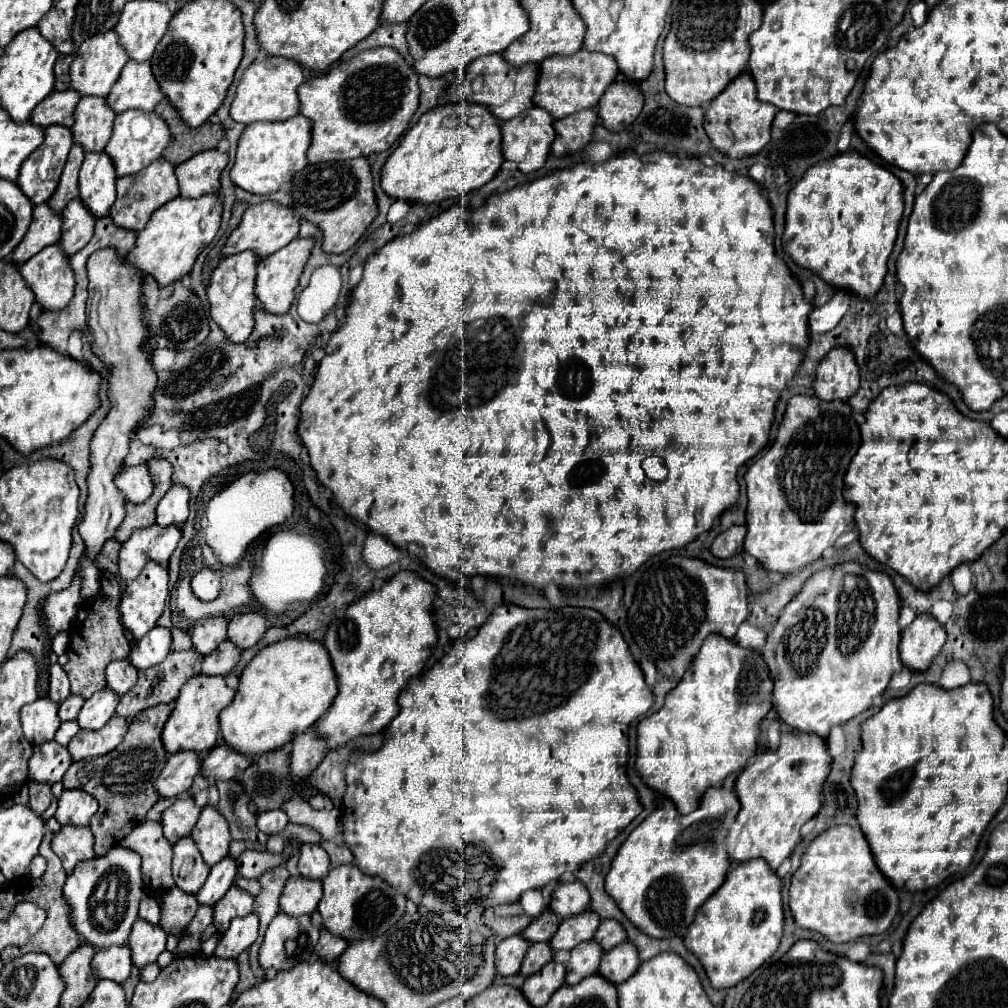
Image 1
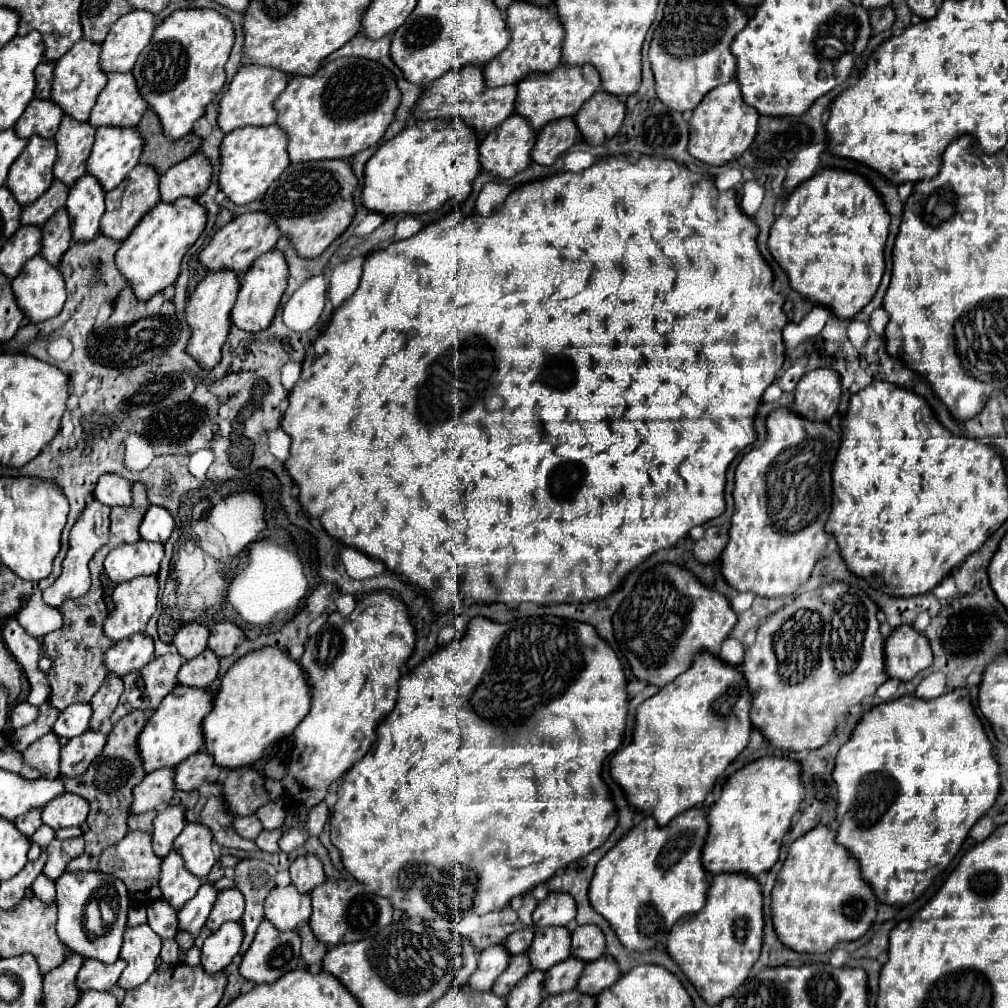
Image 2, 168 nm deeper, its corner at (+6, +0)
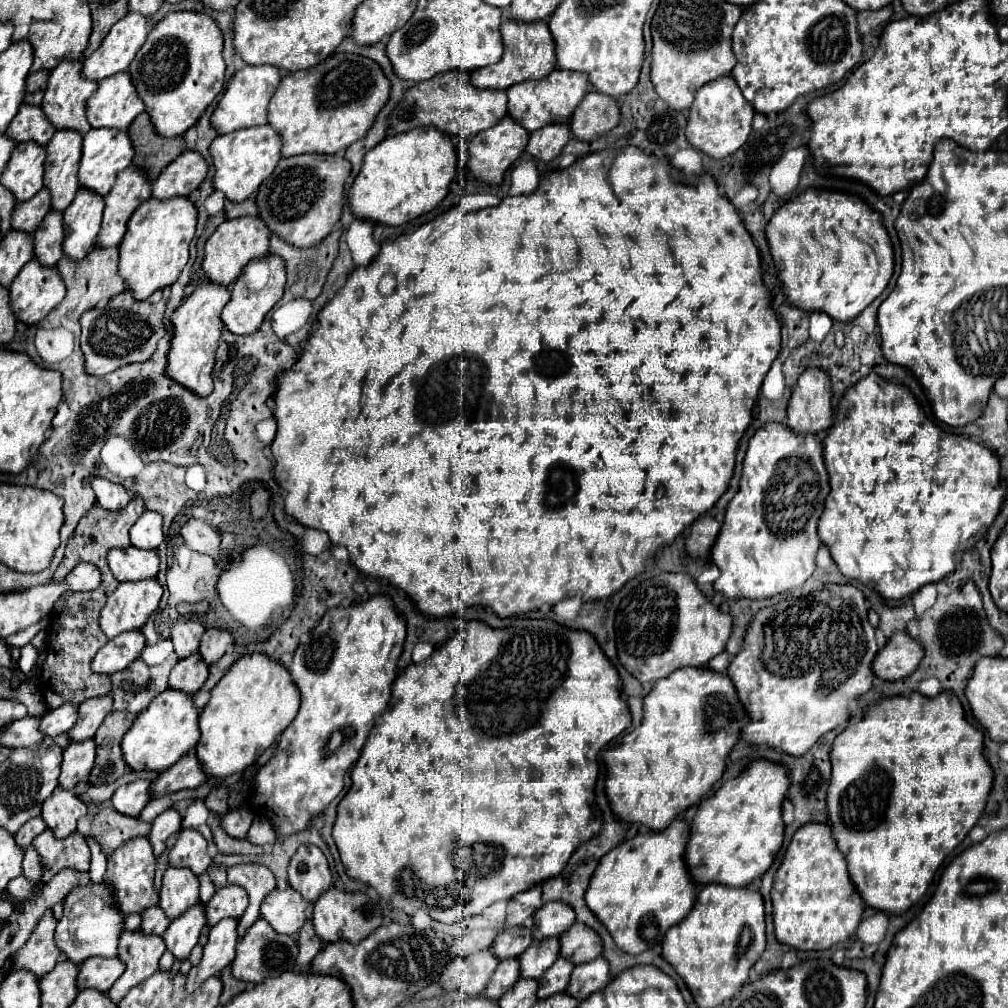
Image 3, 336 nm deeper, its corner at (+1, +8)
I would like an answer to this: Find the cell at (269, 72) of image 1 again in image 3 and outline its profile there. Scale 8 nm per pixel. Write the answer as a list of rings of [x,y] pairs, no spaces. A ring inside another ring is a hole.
[[[246,65],[240,71],[236,71],[234,77],[230,79],[222,99],[218,101],[218,107],[212,113],[212,125],[216,127],[216,131],[222,135],[222,133],[236,131],[236,129],[252,127],[252,125],[264,125],[266,115],[268,115],[270,95],[274,95],[280,79],[282,79],[280,71],[270,65],[262,65],[262,67]]]

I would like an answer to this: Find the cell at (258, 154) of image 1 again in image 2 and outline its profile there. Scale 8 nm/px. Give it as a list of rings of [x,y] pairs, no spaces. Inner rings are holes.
[[[277,125],[235,129],[233,133],[227,133],[223,137],[219,151],[221,151],[219,189],[235,205],[245,205],[261,197],[265,189],[269,189],[269,185],[289,165],[289,155],[285,155],[285,135],[277,131]]]

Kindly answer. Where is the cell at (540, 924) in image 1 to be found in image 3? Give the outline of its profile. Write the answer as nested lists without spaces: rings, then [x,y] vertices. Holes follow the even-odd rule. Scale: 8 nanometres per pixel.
[[[516,927],[514,931],[502,931],[496,941],[492,943],[492,953],[498,955],[500,959],[510,959],[510,957],[518,957],[522,951],[526,951],[526,947],[534,941],[532,933],[528,927]]]

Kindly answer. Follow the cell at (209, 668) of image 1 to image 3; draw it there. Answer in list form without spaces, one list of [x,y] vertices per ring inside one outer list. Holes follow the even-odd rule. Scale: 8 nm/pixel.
[[[194,653],[186,659],[180,659],[174,665],[170,673],[170,687],[194,695],[204,685],[206,679],[208,679],[208,665],[202,663],[202,655]]]

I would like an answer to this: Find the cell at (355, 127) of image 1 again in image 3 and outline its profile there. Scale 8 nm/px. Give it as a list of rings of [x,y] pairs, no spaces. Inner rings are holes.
[[[334,53],[316,67],[284,75],[268,107],[268,123],[284,143],[282,155],[334,155],[364,139],[388,103],[390,87],[376,61],[354,53]]]

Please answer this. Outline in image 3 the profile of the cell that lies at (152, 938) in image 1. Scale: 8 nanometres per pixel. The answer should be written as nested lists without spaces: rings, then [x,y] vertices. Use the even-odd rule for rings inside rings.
[[[124,931],[120,937],[120,959],[126,963],[126,971],[112,985],[108,997],[118,1003],[132,987],[148,979],[156,969],[166,945],[158,935],[142,935],[142,931]]]

